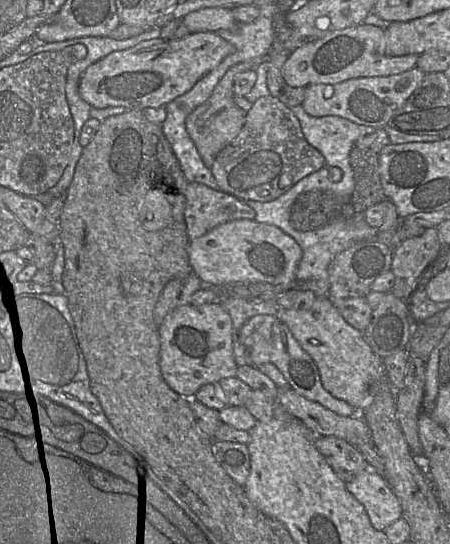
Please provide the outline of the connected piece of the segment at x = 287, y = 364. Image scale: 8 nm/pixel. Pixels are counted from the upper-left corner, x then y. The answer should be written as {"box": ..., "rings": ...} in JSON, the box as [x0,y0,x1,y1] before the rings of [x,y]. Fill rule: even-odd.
{"box":[241,315,356,417],"rings":[[[256,315],[250,318],[241,329],[241,343],[244,343],[248,347],[246,348],[246,363],[248,365],[254,365],[255,367],[261,363],[274,364],[286,378],[291,388],[299,395],[305,397],[308,400],[318,402],[324,407],[344,417],[355,416],[356,409],[344,400],[338,399],[331,395],[322,385],[321,377],[317,365],[311,358],[311,356],[302,348],[300,343],[294,337],[289,328],[272,315]],[[261,327],[263,331],[260,334],[256,332],[256,329]]]}

